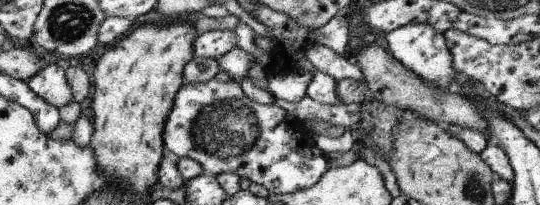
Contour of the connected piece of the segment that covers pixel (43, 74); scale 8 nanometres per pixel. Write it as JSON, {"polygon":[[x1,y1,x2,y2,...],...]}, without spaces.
{"polygon":[[50,59,45,62,40,71,32,79,28,79,27,85,37,97,58,109,72,101,72,91,66,81,63,61]]}

